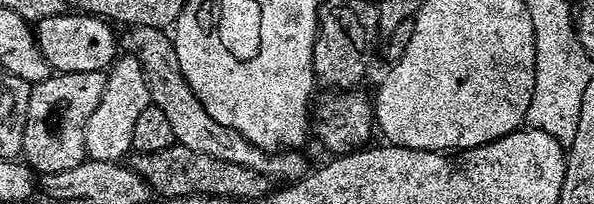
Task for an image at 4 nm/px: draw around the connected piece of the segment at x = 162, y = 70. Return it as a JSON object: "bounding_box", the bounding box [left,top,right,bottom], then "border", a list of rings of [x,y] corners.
{"bounding_box":[126,27,308,185],"border":[[[132,27],[126,32],[128,52],[134,53],[149,85],[151,102],[169,120],[173,128],[173,137],[180,147],[197,149],[197,153],[209,153],[209,157],[217,157],[223,163],[233,161],[237,165],[245,165],[257,173],[266,175],[272,181],[290,185],[308,174],[307,159],[299,149],[287,149],[282,153],[268,153],[260,147],[255,147],[245,137],[241,137],[233,129],[213,121],[207,110],[201,105],[201,101],[193,93],[189,81],[181,71],[181,65],[177,61],[177,49],[174,38],[166,30],[157,27]]]}

